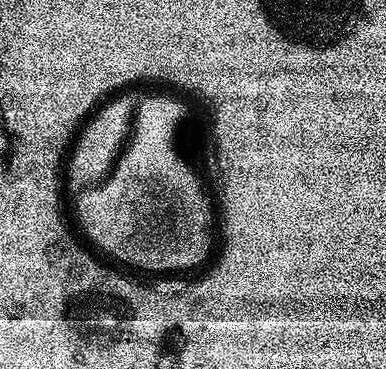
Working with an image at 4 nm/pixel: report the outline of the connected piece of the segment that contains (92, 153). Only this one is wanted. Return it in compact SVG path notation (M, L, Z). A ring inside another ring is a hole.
M117 93L102 102L78 130L67 155L67 187L73 193L80 193L86 187L101 182L117 162L129 137L133 125L133 115L137 112L138 100L129 93Z

